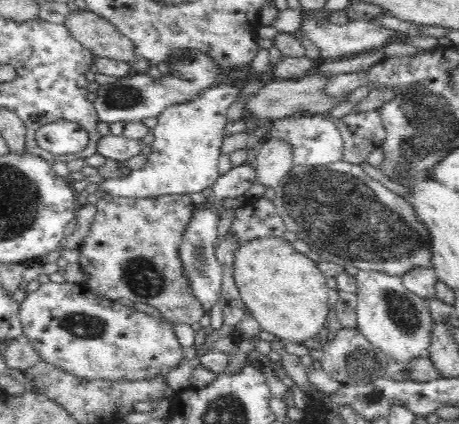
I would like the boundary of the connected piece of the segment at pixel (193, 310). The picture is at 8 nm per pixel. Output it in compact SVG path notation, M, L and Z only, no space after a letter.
M189 194L183 196L160 196L157 198L125 198L100 195L96 203L97 213L91 225L89 235L79 247L79 266L86 274L86 281L79 285L110 300L120 298L146 303L158 309L160 313L175 323L188 323L195 327L205 315L201 302L193 293L188 270L185 270L180 257L180 246L184 243L184 233L192 222L196 206Z

